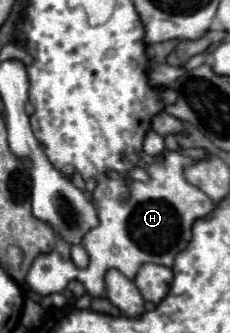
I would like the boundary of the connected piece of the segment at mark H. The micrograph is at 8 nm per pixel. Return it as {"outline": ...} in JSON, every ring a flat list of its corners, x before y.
{"outline":[[169,151,165,153,165,159,159,161,159,163,149,163,147,165,147,173,149,173,149,181,133,181,133,183,127,183,125,179,117,177,117,179,111,179,111,177,103,177,95,191,89,193,89,201,93,203,95,211,97,211,97,227,89,229,85,235,83,235,83,247,85,251,89,253,89,265,85,269,79,269,73,265,73,261,67,261,63,259,57,251,49,251,49,253,41,253,35,257,33,265,26,276,26,282,31,285,33,291,37,291,39,295,51,295,51,293,61,293,67,283,71,279,79,279,87,293,91,297,105,297,105,283,103,283,103,275,107,269,119,269,125,277,133,279,133,275,137,275,137,267,141,267,141,263,157,263,157,265,165,265,165,267,171,267,173,265,173,259,177,255,177,251,185,249,189,239,191,239,191,225,195,219,199,217,205,217,213,211,213,201,197,187,193,187,185,175,183,175,183,165,189,165,193,163,193,159,189,159,187,155,183,155,181,151]]}

